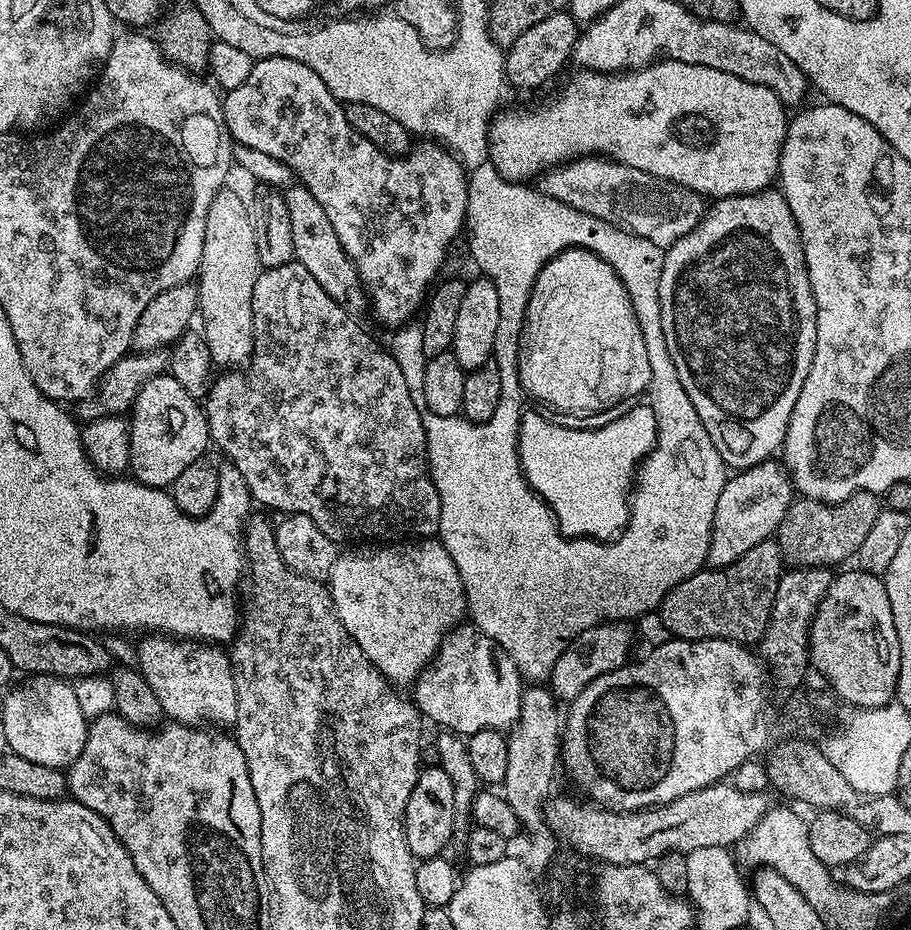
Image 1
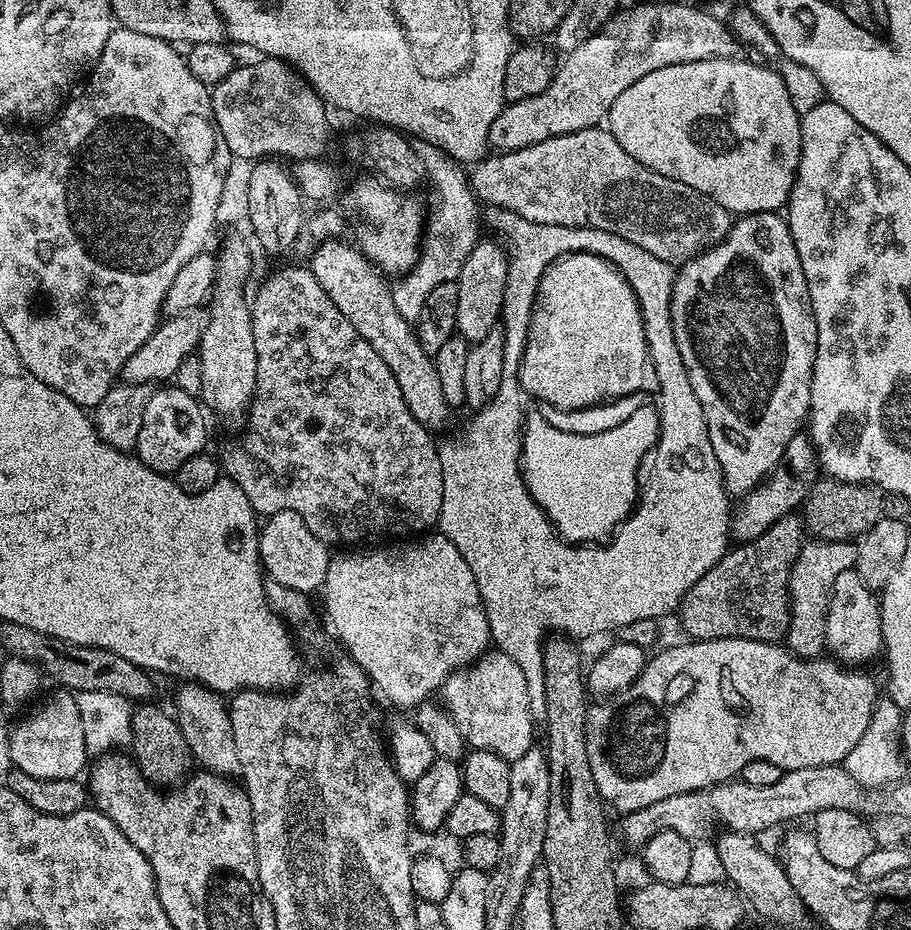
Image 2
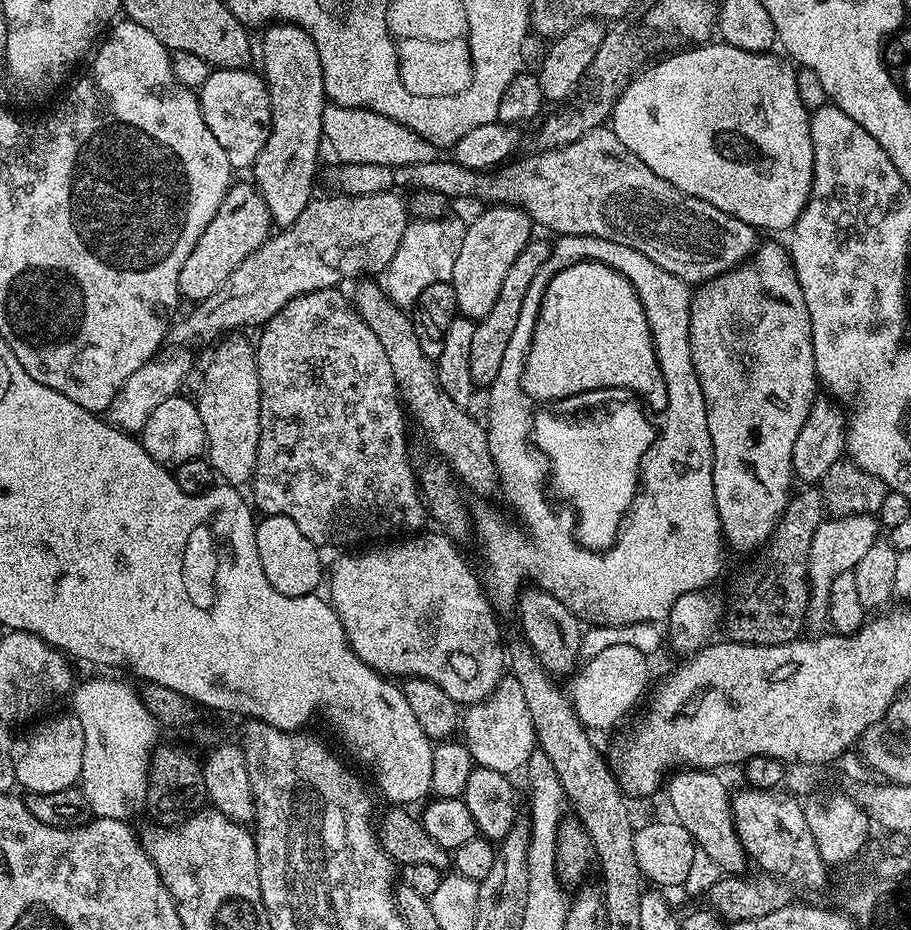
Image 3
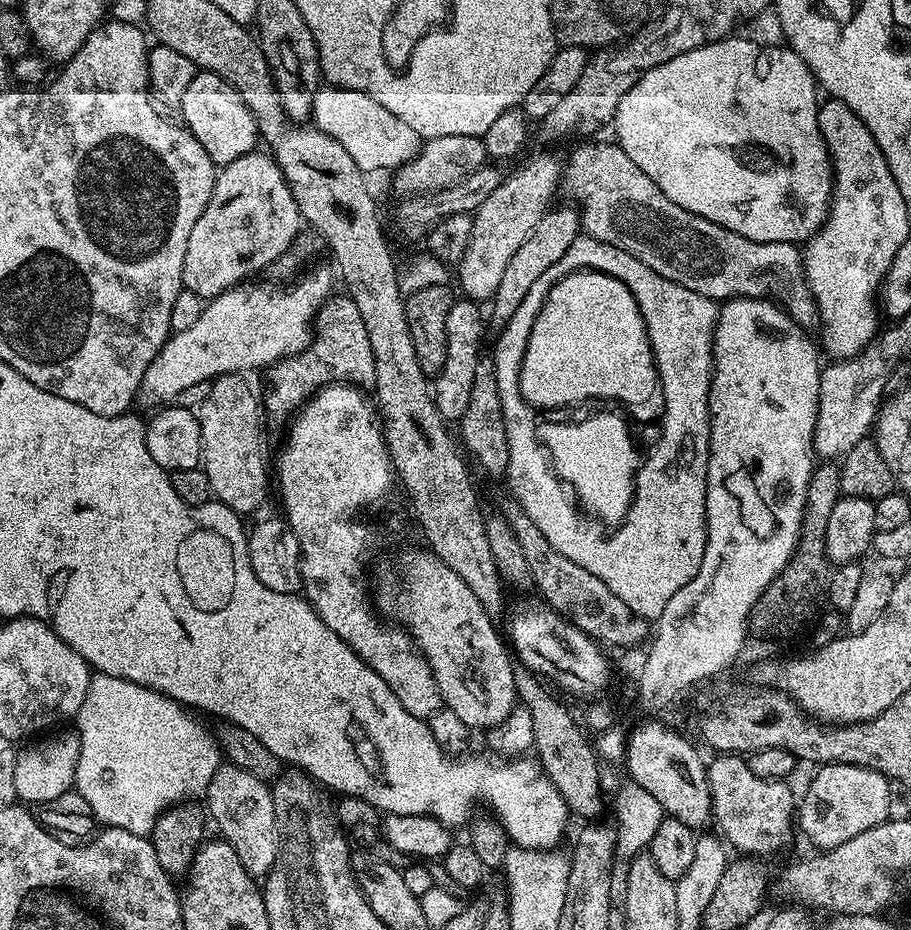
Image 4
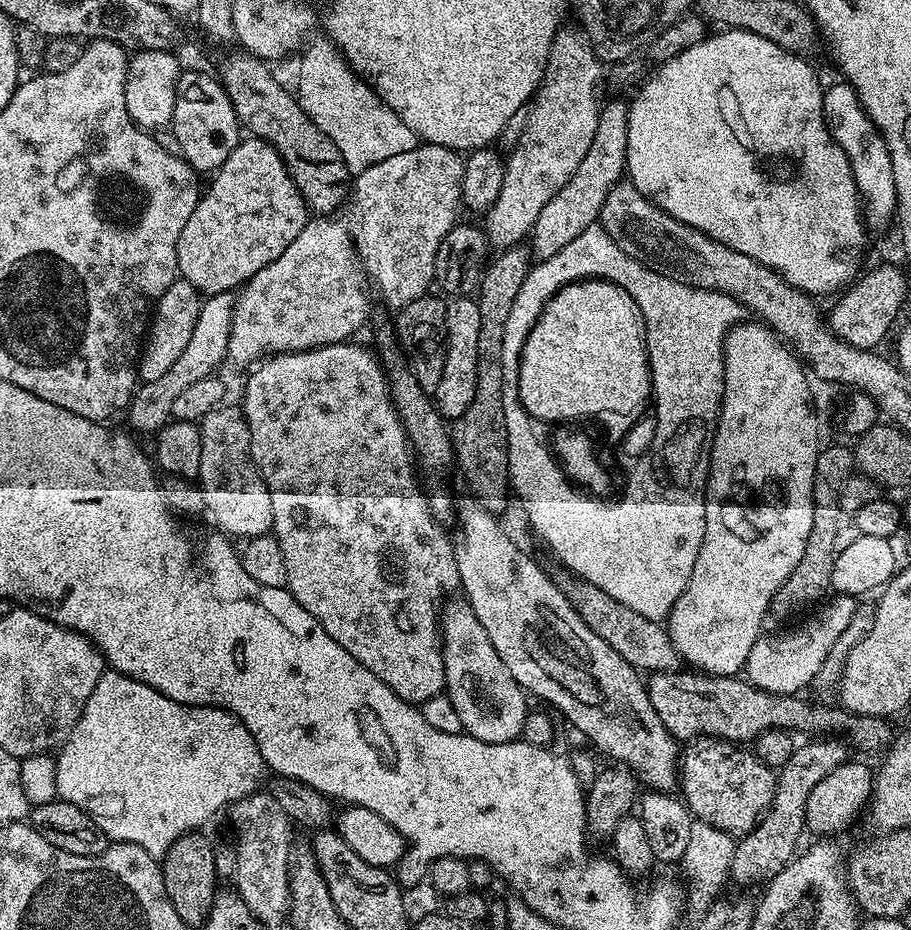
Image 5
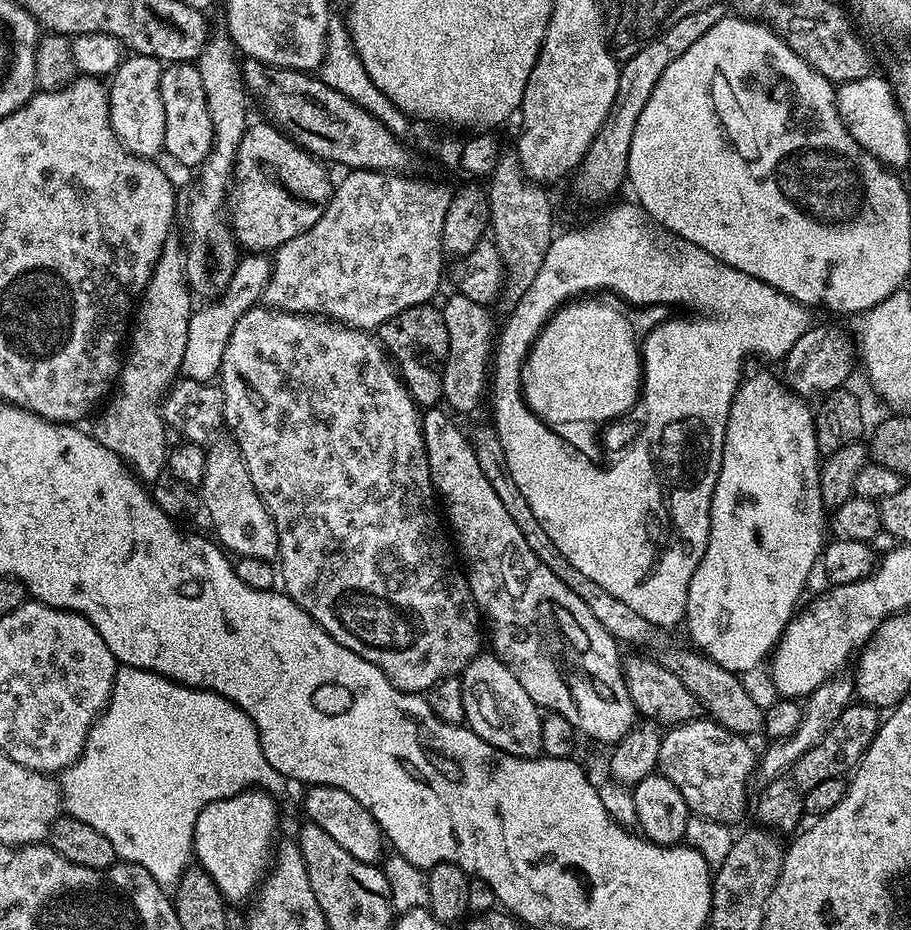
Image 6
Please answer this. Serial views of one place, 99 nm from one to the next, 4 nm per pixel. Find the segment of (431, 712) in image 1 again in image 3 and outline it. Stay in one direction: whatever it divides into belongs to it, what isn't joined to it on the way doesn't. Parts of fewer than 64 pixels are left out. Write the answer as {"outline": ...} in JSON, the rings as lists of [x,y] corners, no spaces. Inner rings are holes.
{"outline":[[[510,674],[498,682],[487,700],[467,705],[462,716],[463,743],[468,745],[473,761],[479,767],[498,770],[505,774],[518,773],[525,767],[531,752],[538,748],[534,734],[534,722],[530,722],[530,709],[526,706],[526,697],[522,695],[522,686]]]}

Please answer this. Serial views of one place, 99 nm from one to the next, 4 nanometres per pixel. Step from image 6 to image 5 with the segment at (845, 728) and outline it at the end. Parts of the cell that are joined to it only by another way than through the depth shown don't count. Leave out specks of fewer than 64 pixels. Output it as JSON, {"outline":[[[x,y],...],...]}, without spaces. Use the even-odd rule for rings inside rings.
{"outline":[[[812,738],[807,742],[809,744],[801,743],[794,754],[790,754],[790,762],[778,769],[773,800],[756,827],[747,836],[736,840],[731,874],[733,881],[763,885],[773,880],[794,859],[801,847],[800,835],[806,832],[806,798],[810,798],[814,786],[818,786],[830,770],[838,770],[838,766],[849,763],[849,745],[843,739]]]}

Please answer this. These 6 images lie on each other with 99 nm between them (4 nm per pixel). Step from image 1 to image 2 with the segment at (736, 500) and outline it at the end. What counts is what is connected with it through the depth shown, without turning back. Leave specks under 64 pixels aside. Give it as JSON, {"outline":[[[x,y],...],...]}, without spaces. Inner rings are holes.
{"outline":[[[798,434],[790,438],[790,442],[784,448],[784,453],[776,469],[770,475],[761,480],[759,486],[753,492],[735,505],[730,516],[730,536],[733,541],[747,542],[758,538],[778,518],[791,516],[803,505],[804,499],[810,494],[810,490],[816,485],[822,469],[819,460],[816,459],[816,448],[812,445],[812,438],[807,434]]]}

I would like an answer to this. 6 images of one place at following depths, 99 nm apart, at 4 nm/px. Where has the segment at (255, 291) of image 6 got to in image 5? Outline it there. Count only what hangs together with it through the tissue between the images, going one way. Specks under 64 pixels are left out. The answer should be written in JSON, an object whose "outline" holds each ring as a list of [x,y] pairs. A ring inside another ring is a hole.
{"outline":[[[223,292],[217,296],[207,297],[201,303],[198,322],[194,326],[194,334],[178,357],[178,362],[162,378],[145,380],[137,387],[130,405],[132,424],[140,432],[155,433],[172,420],[172,407],[178,394],[190,386],[190,382],[198,382],[198,378],[206,378],[217,371],[216,366],[225,361],[228,353],[228,339],[232,325],[232,310],[236,306],[236,296],[232,292]]]}

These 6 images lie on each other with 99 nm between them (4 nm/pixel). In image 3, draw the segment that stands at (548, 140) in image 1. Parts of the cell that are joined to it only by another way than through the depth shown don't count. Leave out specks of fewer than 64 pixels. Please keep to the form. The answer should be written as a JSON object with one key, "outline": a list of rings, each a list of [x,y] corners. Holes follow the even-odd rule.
{"outline":[[[709,42],[689,47],[687,50],[673,51],[660,58],[665,58],[665,60],[657,59],[655,62],[649,63],[629,80],[628,85],[624,87],[623,94],[619,96],[616,105],[612,107],[610,127],[613,132],[618,134],[618,139],[621,140],[622,146],[626,146],[626,150],[638,154],[638,158],[642,158],[642,162],[646,162],[646,166],[650,166],[650,170],[654,170],[654,174],[658,174],[658,178],[666,178],[666,182],[670,182],[670,186],[678,186],[678,190],[682,190],[694,198],[702,198],[706,202],[710,202],[710,206],[718,206],[718,210],[726,210],[726,214],[746,222],[757,230],[763,230],[763,228],[768,232],[780,232],[783,228],[784,231],[790,230],[798,222],[812,193],[814,142],[812,141],[810,108],[804,105],[804,100],[800,97],[800,84],[796,81],[797,69],[787,59],[779,60],[774,55],[768,52],[748,53],[746,50],[736,49],[723,42]]]}

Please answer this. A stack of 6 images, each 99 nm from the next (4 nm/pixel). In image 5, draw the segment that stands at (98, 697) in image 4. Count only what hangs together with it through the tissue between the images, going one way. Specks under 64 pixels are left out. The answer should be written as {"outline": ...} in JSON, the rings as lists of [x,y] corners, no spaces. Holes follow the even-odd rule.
{"outline":[[[106,670],[82,710],[82,718],[59,749],[56,794],[59,799],[86,810],[108,835],[109,841],[142,846],[150,855],[163,857],[178,838],[203,829],[215,812],[261,791],[266,777],[264,759],[256,739],[232,712],[179,704],[166,694],[138,682],[133,676]]]}

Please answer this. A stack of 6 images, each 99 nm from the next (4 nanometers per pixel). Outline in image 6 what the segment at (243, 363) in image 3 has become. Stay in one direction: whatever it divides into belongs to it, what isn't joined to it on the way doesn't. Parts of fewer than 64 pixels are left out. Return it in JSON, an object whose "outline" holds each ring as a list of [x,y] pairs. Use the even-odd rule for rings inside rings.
{"outline":[[[213,439],[207,445],[206,474],[198,486],[203,511],[208,511],[212,528],[216,531],[215,539],[229,553],[236,552],[237,557],[249,556],[265,562],[275,561],[280,551],[280,539],[274,518],[270,518],[270,510],[266,510],[258,490],[254,490],[254,482],[250,482],[250,470],[246,470],[246,462],[235,440],[220,439]]]}

